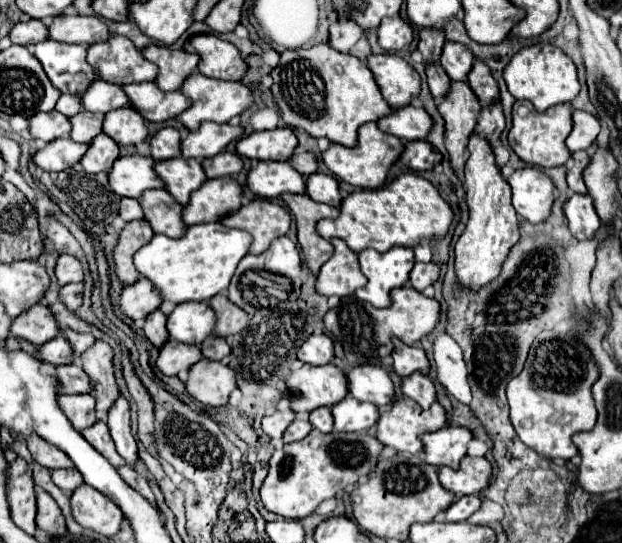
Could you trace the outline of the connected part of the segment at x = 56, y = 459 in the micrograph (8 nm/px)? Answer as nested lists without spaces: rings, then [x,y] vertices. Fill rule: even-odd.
[[[30,435],[26,441],[28,441],[28,451],[42,467],[46,467],[46,469],[70,469],[72,467],[70,457],[64,451],[60,451],[58,447],[44,441],[42,437]]]

